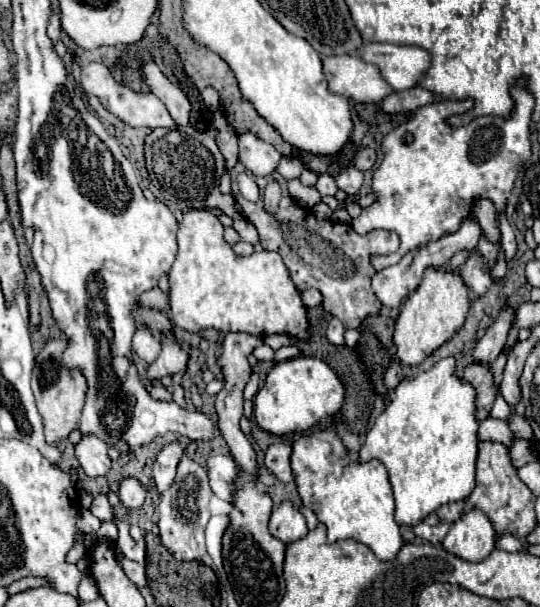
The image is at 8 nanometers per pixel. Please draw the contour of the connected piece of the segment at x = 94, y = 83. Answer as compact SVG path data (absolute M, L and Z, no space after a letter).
M86 64L86 66L82 66L82 88L86 90L86 94L98 96L100 102L114 116L118 116L122 122L126 122L130 126L146 126L146 128L160 128L160 126L172 128L174 126L174 120L170 118L166 106L162 104L162 100L158 100L158 96L140 94L140 92L134 92L134 90L118 84L104 64Z

